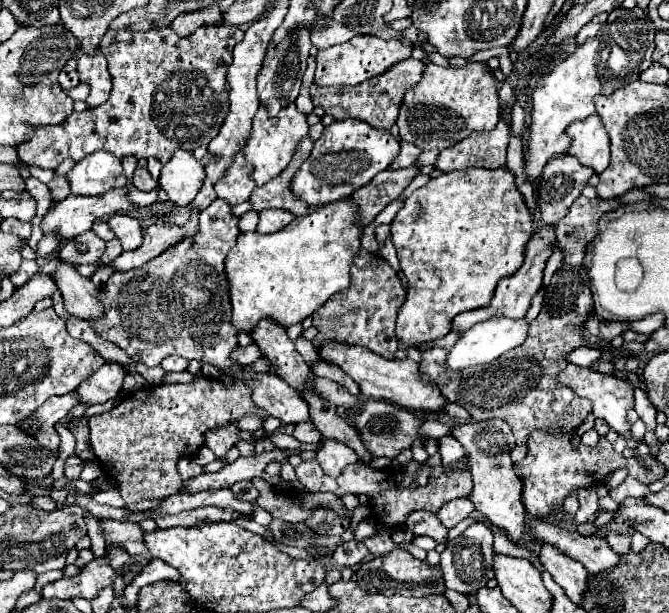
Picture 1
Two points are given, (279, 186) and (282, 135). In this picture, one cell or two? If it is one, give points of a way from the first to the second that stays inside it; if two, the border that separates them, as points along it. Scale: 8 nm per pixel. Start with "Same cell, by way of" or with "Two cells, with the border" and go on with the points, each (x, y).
Two cells, with the border (256, 187), (264, 186), (275, 176), (283, 172), (289, 165), (289, 162), (291, 162), (291, 158), (294, 157), (298, 143), (308, 135)

